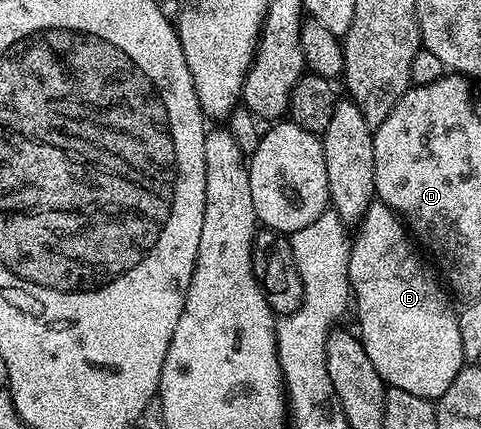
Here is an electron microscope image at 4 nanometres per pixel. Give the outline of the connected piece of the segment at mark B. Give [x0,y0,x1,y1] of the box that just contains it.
[347,199,465,401]

